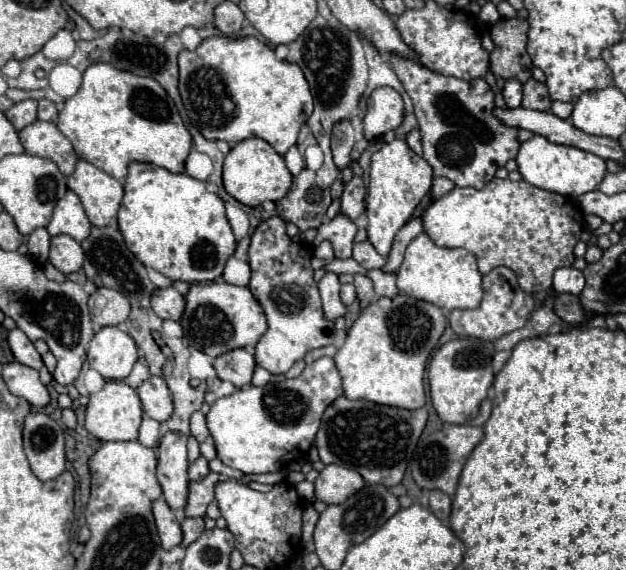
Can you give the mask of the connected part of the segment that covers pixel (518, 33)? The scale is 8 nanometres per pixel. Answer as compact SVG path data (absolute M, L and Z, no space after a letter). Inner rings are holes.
M520 18L498 20L490 26L494 50L490 54L490 70L496 78L516 78L522 84L532 78L532 60L526 52L528 22Z

